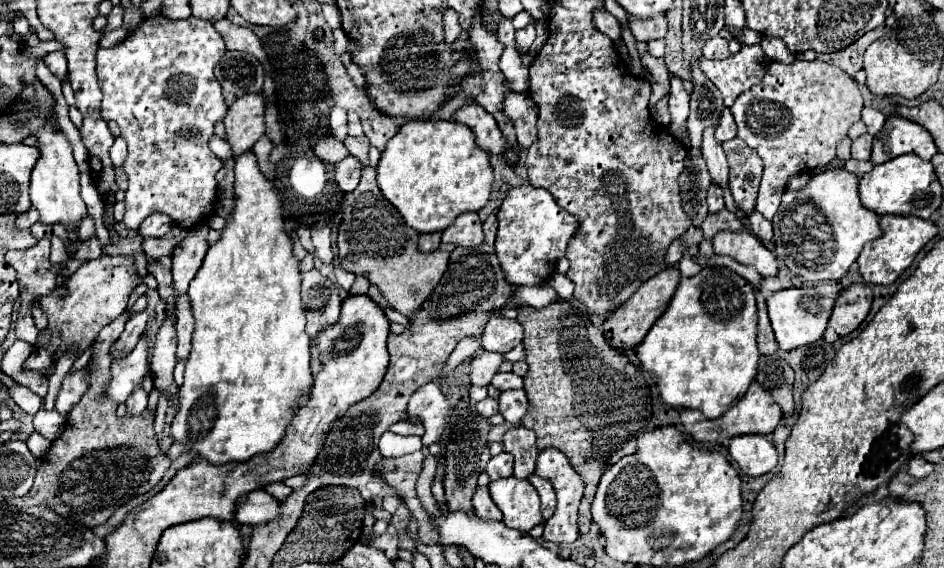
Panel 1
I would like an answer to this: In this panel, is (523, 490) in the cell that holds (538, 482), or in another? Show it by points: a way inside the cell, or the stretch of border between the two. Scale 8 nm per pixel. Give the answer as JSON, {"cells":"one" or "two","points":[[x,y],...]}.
{"cells":"two","points":[[528,479],[530,484],[537,490],[537,495],[541,501],[541,514],[545,521]]}

